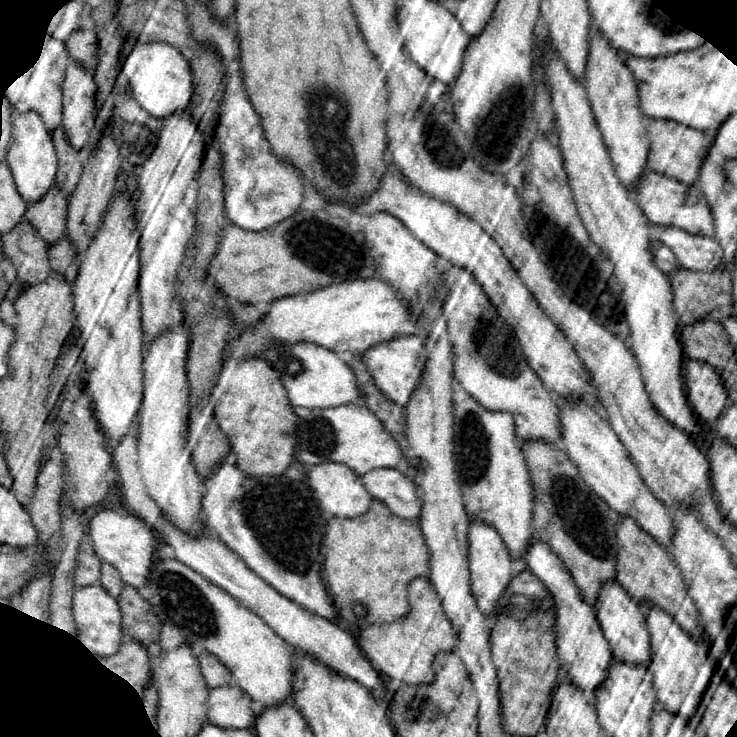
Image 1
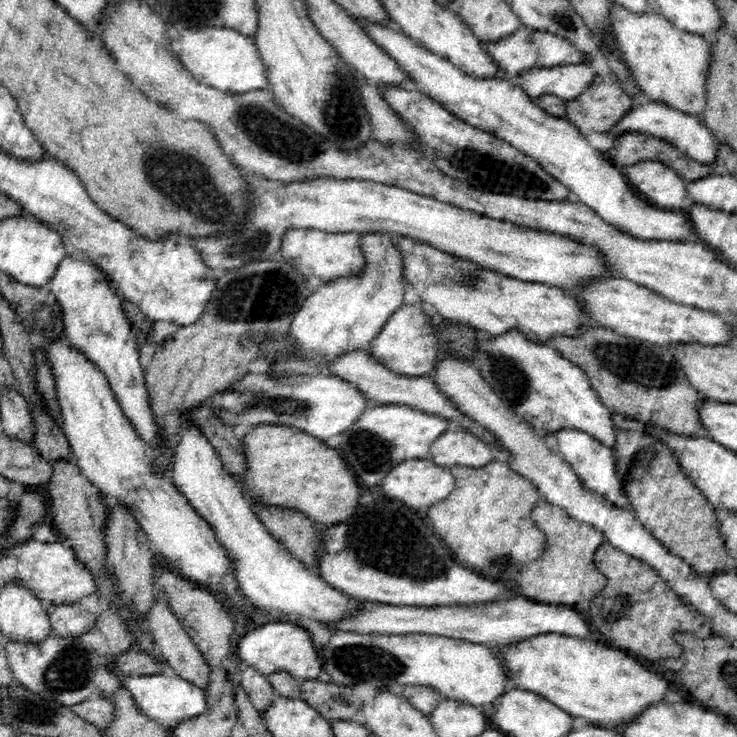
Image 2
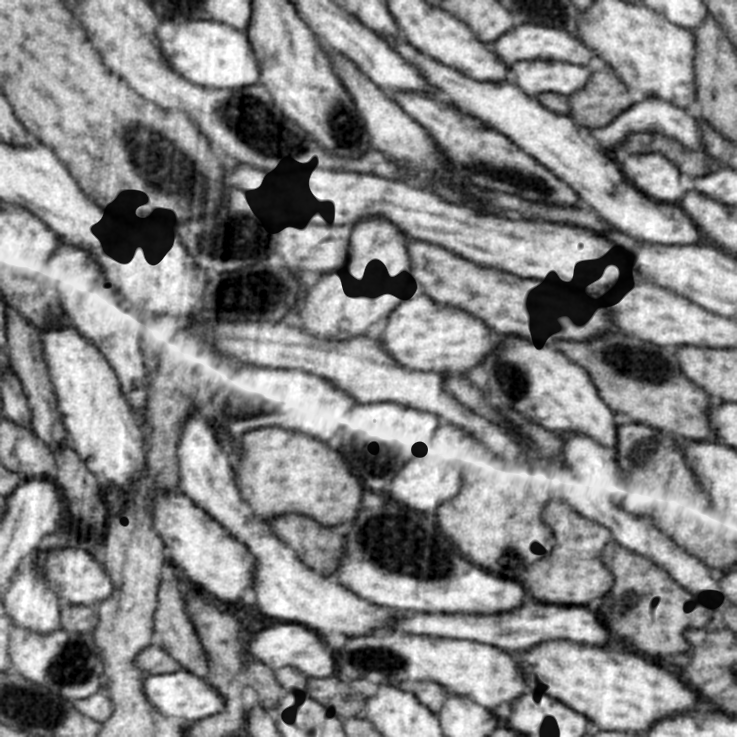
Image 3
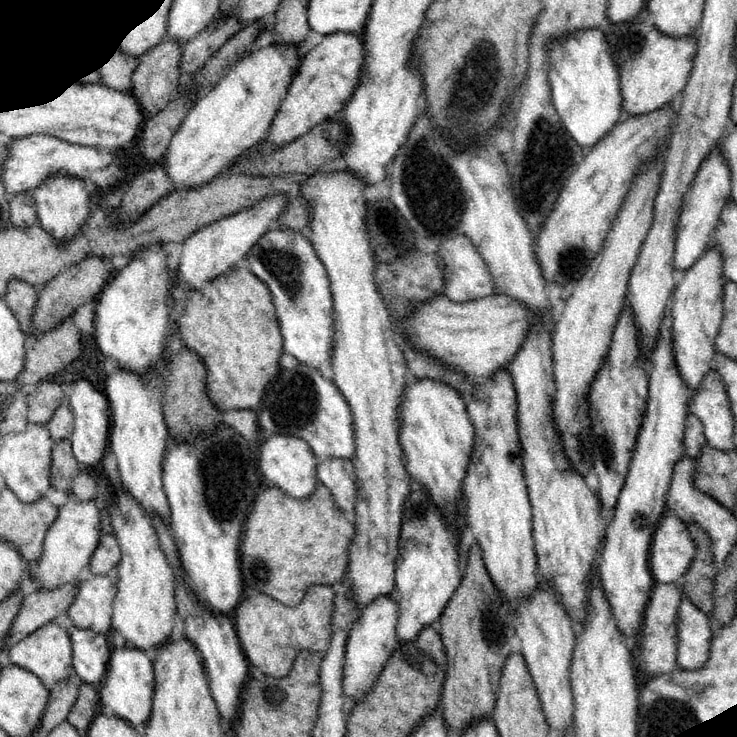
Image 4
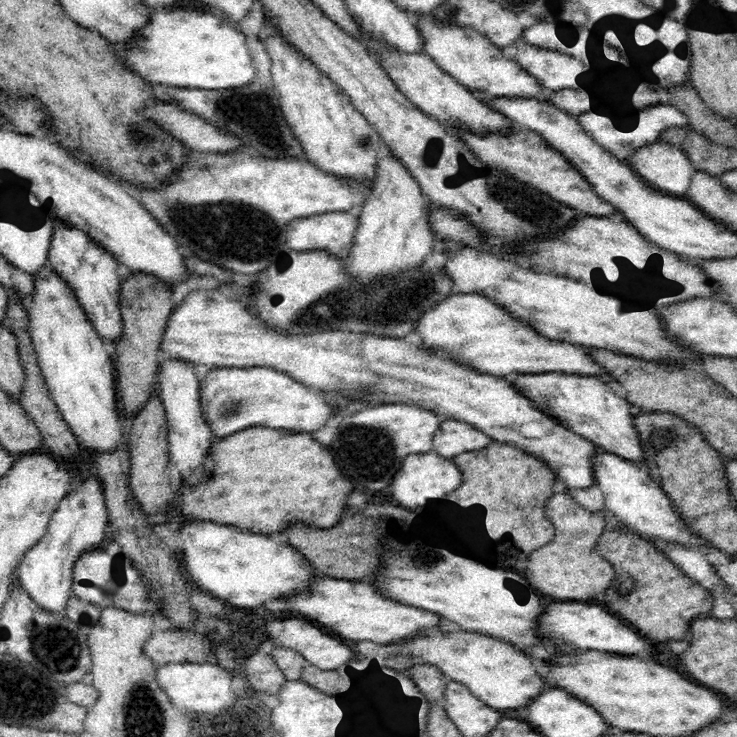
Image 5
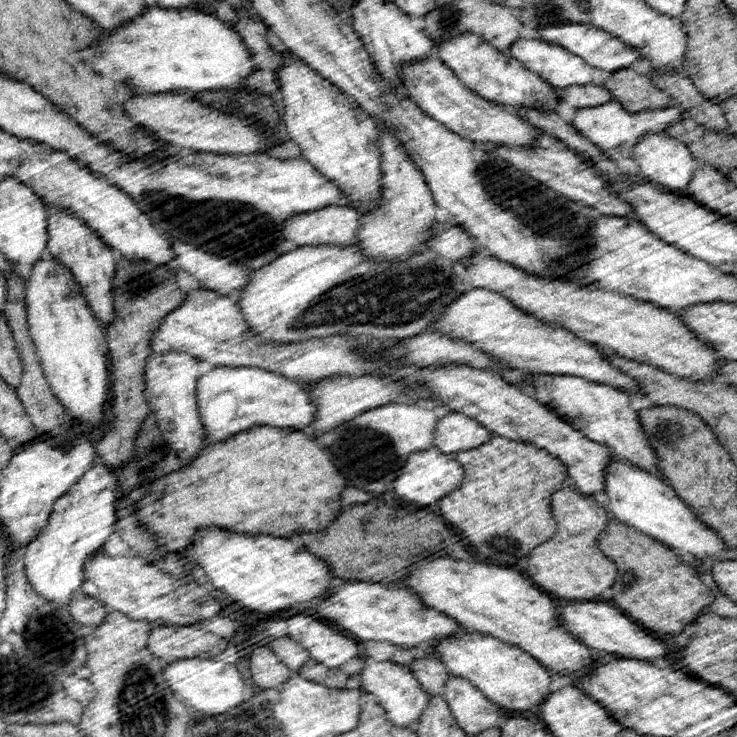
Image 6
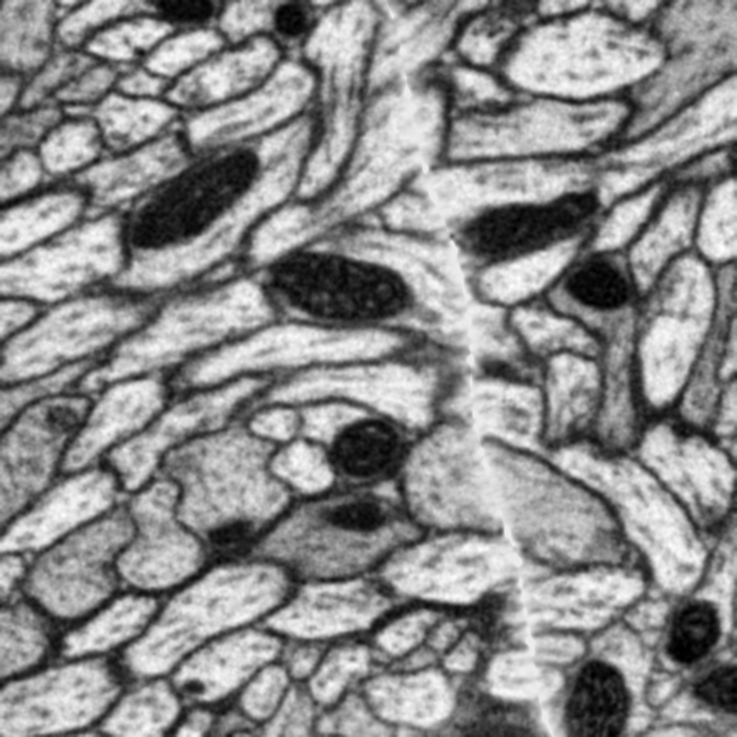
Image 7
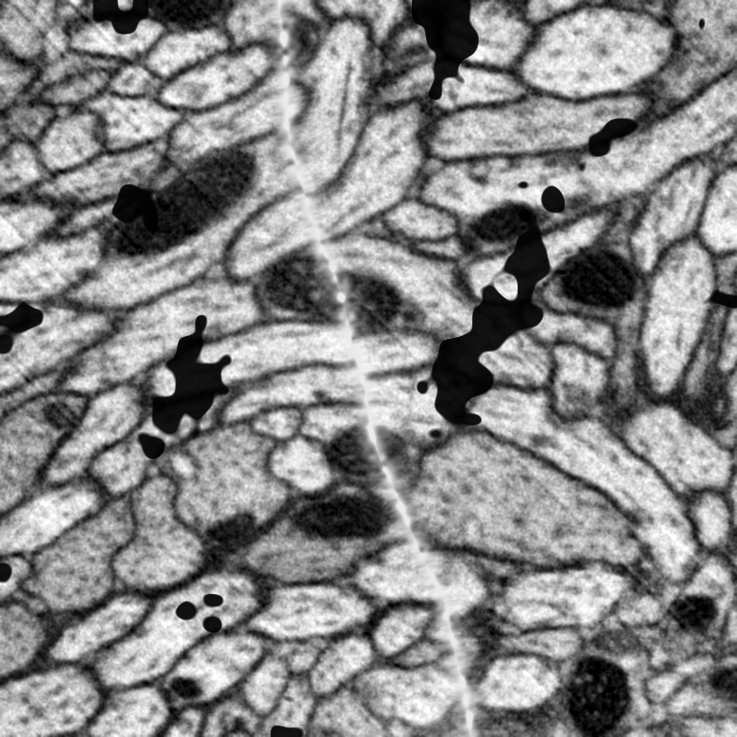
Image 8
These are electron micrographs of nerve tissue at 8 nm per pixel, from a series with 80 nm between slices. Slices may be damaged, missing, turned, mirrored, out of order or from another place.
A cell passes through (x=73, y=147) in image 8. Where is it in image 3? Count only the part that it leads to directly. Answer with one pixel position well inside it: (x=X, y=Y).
(x=655, y=173)

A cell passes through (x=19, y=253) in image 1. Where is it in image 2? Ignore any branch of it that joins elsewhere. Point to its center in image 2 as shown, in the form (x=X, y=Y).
(x=19, y=461)

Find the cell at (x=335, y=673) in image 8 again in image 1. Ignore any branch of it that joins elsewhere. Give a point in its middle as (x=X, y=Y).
(x=183, y=693)

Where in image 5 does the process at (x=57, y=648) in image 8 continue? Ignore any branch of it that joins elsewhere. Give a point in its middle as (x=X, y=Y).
(x=588, y=628)

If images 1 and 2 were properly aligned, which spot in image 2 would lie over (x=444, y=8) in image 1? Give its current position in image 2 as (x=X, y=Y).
(x=218, y=32)

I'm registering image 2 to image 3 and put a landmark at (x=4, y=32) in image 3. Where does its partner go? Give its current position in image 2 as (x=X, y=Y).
(x=9, y=34)

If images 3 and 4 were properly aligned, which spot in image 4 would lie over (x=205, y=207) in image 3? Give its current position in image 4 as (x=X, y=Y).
(x=446, y=157)

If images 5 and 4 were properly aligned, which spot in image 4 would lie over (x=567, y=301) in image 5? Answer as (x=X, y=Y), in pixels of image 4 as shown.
(x=514, y=520)

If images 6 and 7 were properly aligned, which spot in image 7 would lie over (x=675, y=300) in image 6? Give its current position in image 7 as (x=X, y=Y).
(x=59, y=293)

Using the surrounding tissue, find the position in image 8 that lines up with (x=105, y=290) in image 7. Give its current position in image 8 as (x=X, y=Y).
(x=106, y=292)

